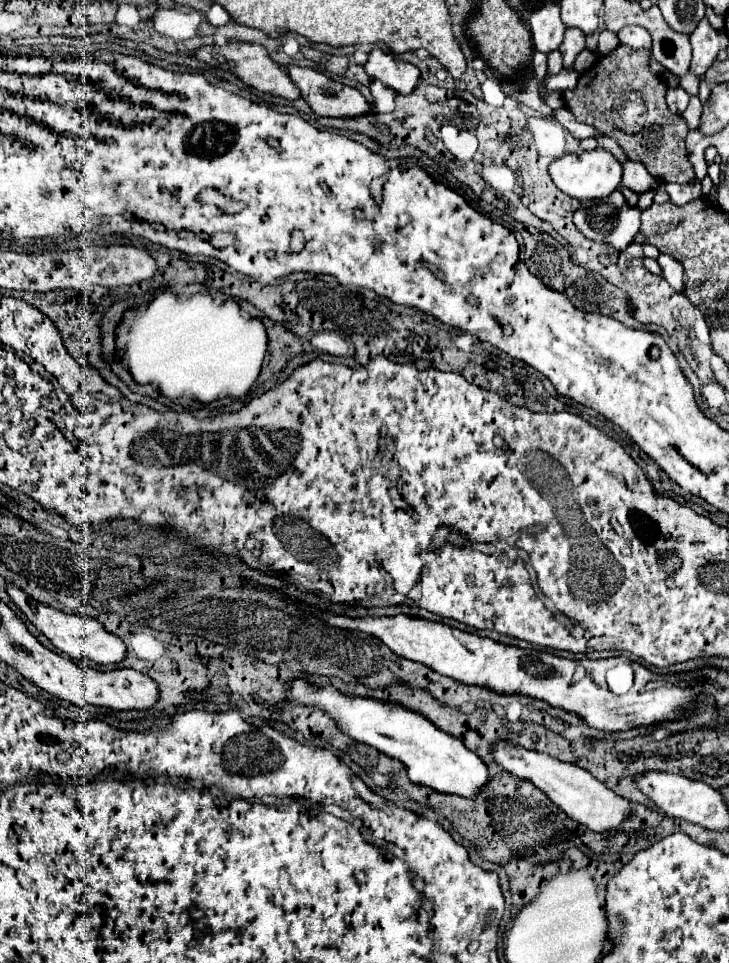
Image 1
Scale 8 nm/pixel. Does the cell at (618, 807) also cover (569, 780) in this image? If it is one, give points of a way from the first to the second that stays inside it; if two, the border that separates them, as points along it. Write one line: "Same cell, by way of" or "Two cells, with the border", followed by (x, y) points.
Same cell, by way of (593, 789)

